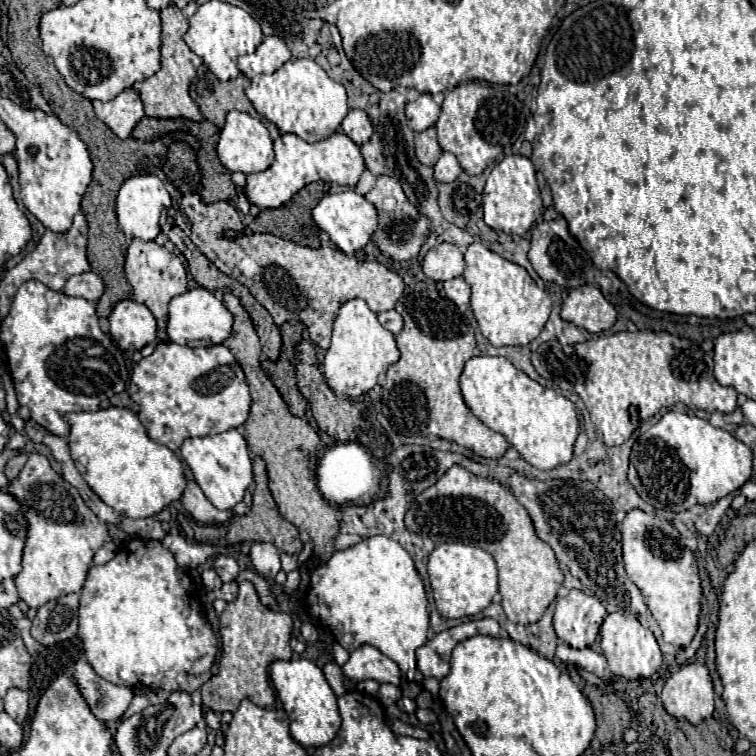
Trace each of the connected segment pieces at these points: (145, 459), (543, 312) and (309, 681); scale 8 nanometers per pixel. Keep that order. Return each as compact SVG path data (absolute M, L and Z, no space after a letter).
M108 407L94 413L66 413L70 425L68 447L77 468L94 493L126 517L152 517L166 509L184 491L180 459L164 445L154 443L130 409Z
M472 243L466 253L466 271L464 279L472 289L470 307L478 321L478 327L482 335L494 345L528 345L532 339L536 339L544 327L544 323L550 317L551 298L546 295L544 289L540 289L534 279L528 275L528 271L498 253L490 251L482 243Z
M308 659L274 661L270 665L270 679L276 687L284 711L288 713L290 733L302 747L320 747L332 741L332 737L336 737L336 733L340 731L340 713L336 705L336 695L330 689L320 667L316 667Z

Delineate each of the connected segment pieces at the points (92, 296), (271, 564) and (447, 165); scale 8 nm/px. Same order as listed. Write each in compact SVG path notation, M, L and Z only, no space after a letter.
M88 271L88 273L80 273L80 275L74 275L66 281L64 289L62 289L66 295L72 295L72 297L82 297L82 299L88 299L88 301L98 301L102 291L104 291L104 283L102 279Z
M250 543L250 563L264 579L274 579L280 571L280 551L272 543Z
M442 153L442 157L438 159L438 163L434 165L434 179L440 183L452 183L458 175L462 173L460 163L456 161L456 157L452 153Z

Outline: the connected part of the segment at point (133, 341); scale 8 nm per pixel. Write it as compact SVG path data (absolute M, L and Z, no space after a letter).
M124 299L108 315L108 333L122 349L138 351L156 341L156 319L146 305Z

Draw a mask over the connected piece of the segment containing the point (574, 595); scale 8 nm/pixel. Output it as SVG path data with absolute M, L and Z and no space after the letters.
M572 589L556 603L554 631L566 645L586 649L596 641L604 617L606 609L596 597Z

